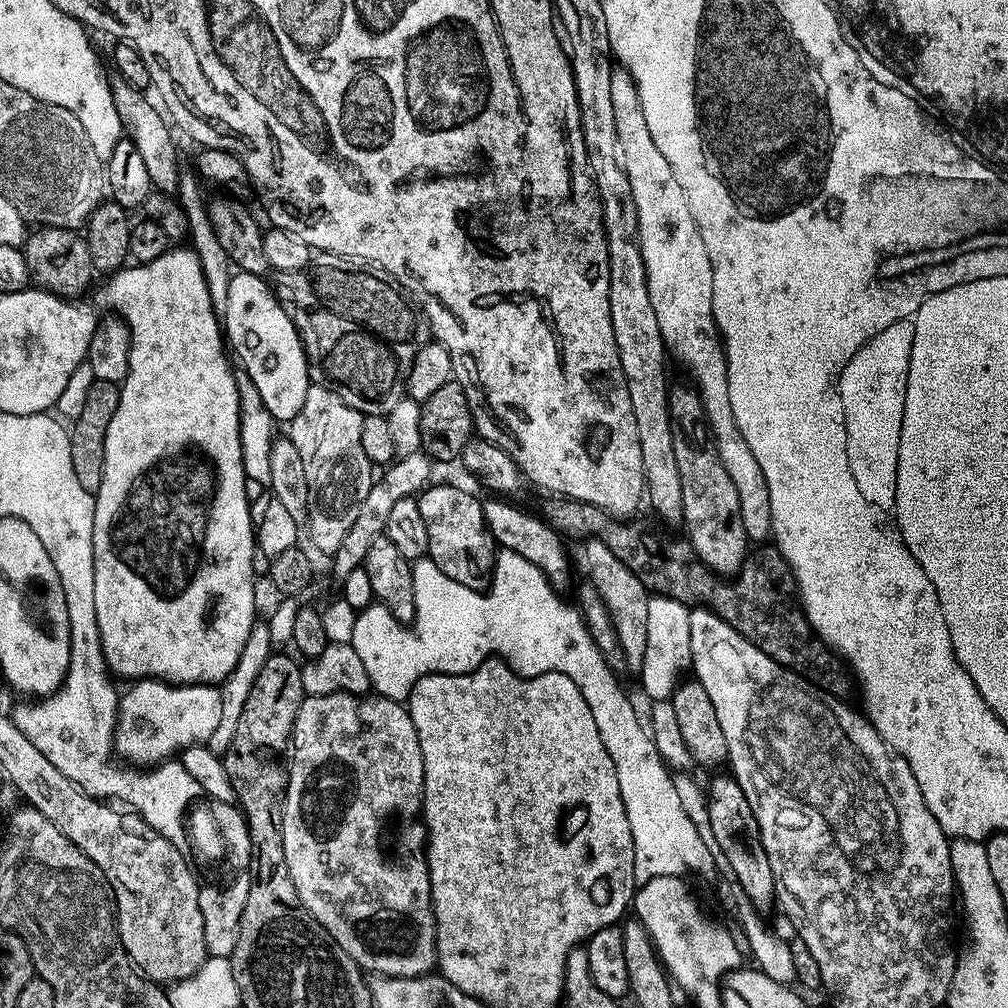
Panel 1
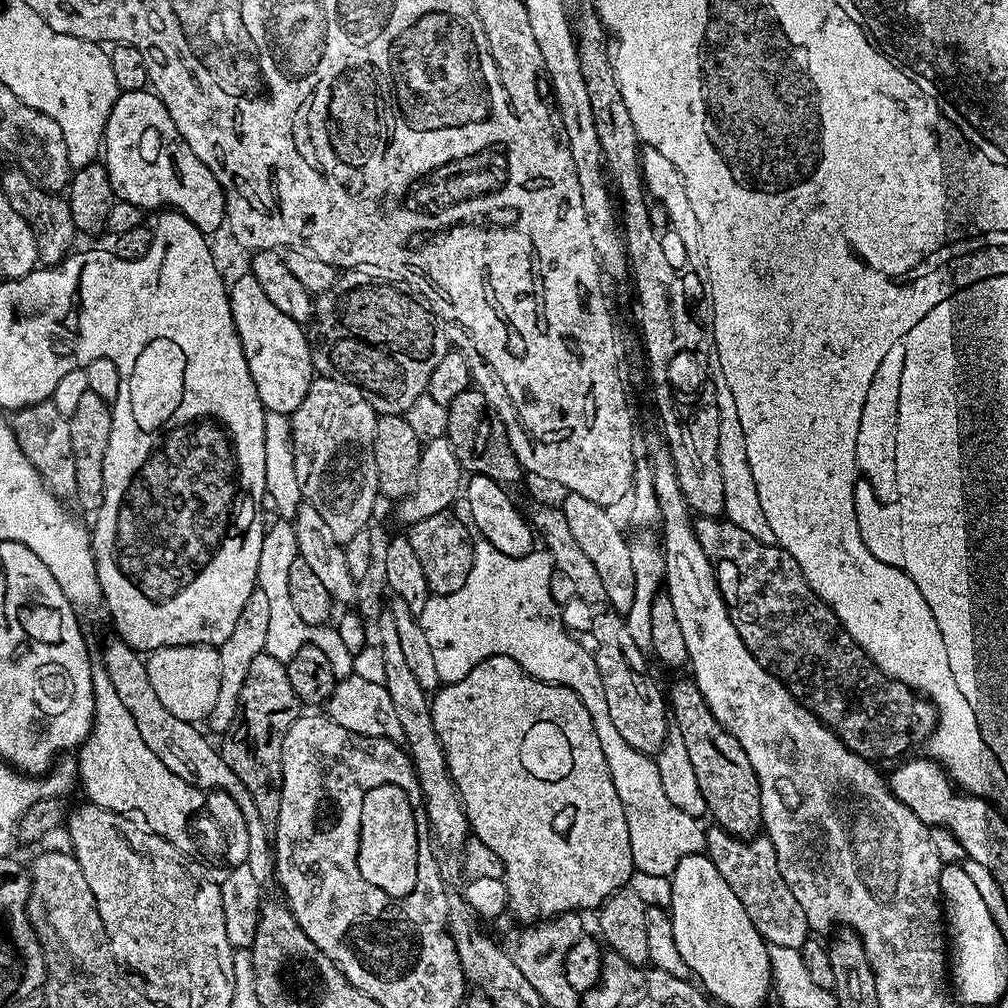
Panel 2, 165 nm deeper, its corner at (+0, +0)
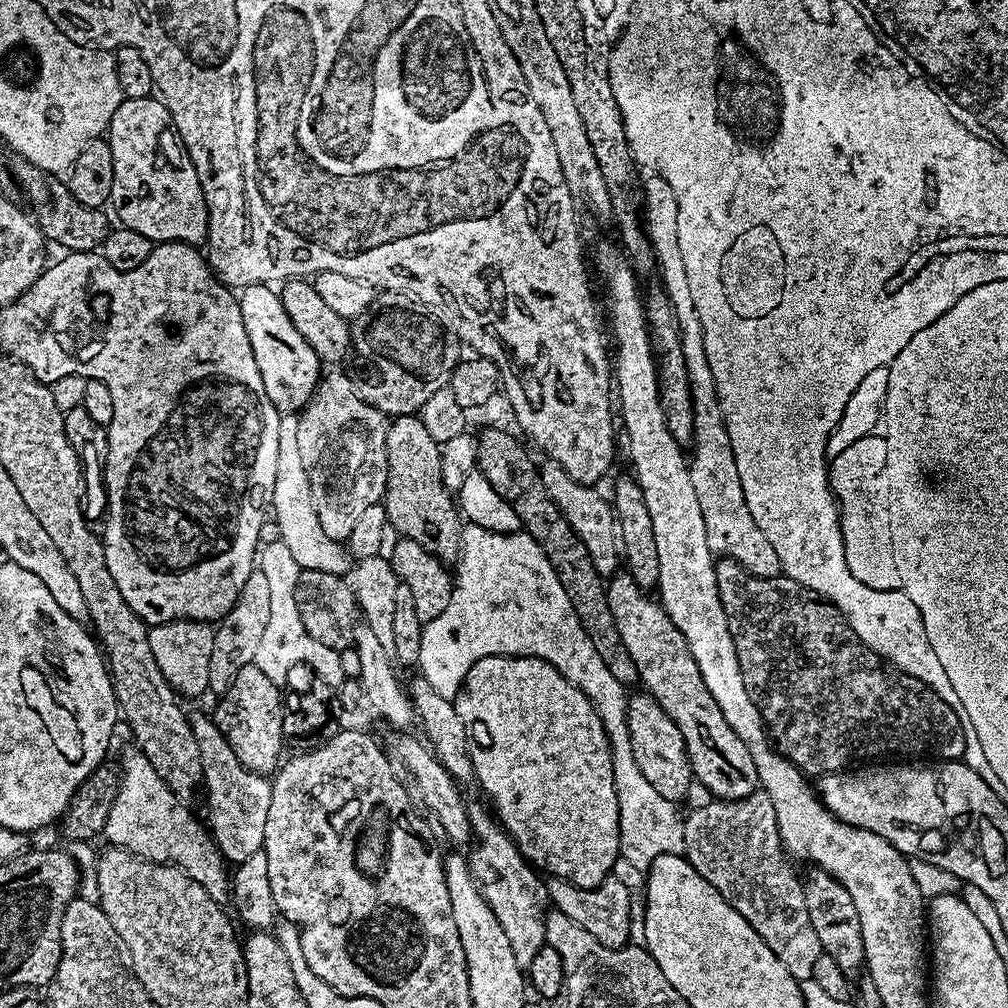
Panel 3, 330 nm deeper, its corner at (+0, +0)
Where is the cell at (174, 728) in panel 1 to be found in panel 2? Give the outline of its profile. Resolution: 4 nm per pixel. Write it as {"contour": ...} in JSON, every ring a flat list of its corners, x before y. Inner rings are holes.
{"contour":[[183,644,160,648,147,657,146,663,154,694,170,714,180,720,200,722,212,713,220,685,220,654,215,647]]}

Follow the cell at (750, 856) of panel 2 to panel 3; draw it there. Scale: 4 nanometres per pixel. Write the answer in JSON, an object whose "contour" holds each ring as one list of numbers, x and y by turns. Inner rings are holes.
{"contour":[[752,792,742,800,707,801,683,817,685,848,683,855,750,926,774,950,774,954,801,982,812,979,814,962,822,953,818,935,806,910,804,885,796,877,793,861,784,851,778,830,778,814,770,794]]}

